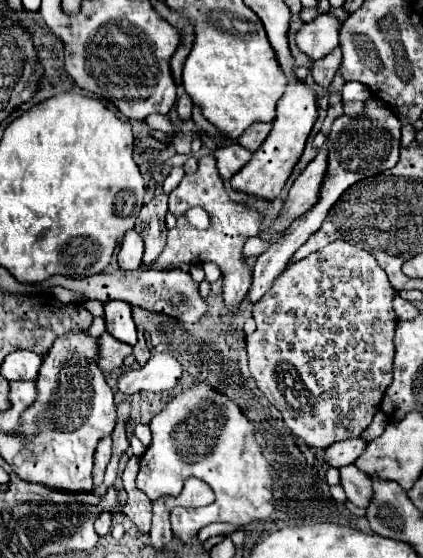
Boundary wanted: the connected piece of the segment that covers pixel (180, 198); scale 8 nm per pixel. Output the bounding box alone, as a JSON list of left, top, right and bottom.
[150,156,262,310]

